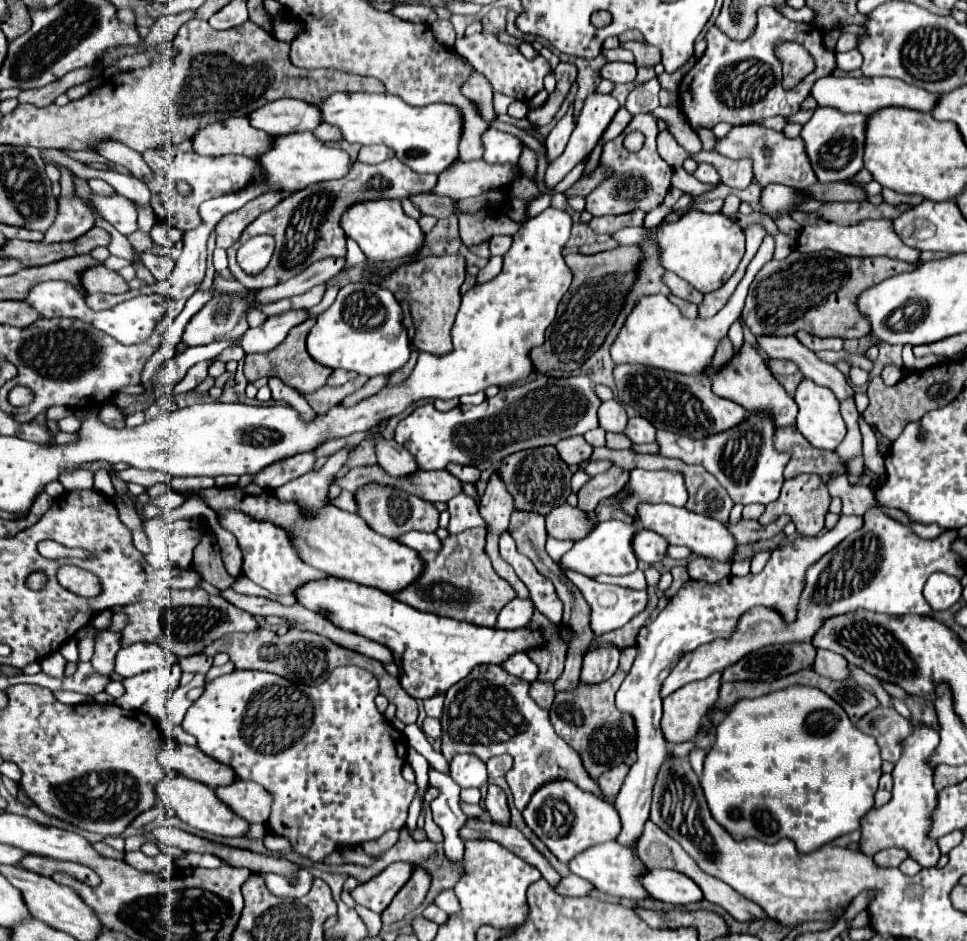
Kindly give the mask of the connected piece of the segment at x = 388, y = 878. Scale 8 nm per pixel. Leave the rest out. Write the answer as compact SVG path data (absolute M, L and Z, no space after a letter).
M393 862L389 864L381 874L373 876L371 880L359 884L355 890L351 890L351 896L357 904L367 906L373 912L383 912L393 896L399 892L399 888L409 880L413 872L413 864L409 862Z

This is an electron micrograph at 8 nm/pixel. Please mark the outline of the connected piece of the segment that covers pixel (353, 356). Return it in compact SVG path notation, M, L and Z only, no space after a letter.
M371 282L345 284L335 302L317 316L317 324L307 336L309 356L327 366L353 370L365 376L391 374L409 360L409 338L401 324L401 306L393 292Z

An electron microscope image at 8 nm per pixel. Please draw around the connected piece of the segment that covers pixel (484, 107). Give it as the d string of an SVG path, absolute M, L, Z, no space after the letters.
M471 68L471 76L467 78L465 86L461 86L461 92L467 96L467 98L473 98L477 104L479 104L479 110L485 118L485 122L491 122L495 118L495 112L491 108L491 96L493 96L493 88L489 86L489 82L479 74L475 72L475 68Z

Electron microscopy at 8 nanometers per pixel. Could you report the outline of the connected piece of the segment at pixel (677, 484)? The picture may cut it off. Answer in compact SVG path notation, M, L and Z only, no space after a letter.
M631 470L629 482L623 488L625 496L613 494L599 502L599 506L621 508L637 522L637 504L668 503L677 507L684 507L688 500L688 491L681 474L677 472L647 472L647 470Z

